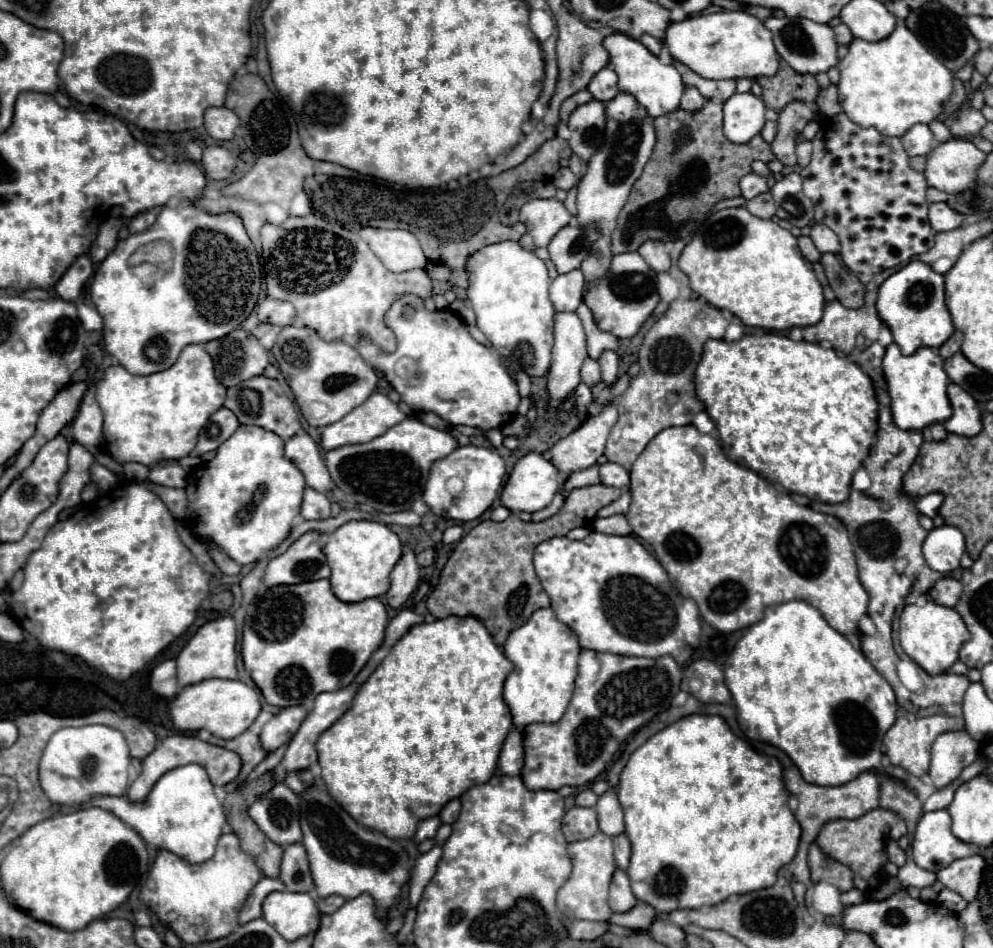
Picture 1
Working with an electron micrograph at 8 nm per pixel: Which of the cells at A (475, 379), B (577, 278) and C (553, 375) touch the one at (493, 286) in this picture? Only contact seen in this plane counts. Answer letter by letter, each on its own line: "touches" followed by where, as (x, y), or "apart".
A: touches (496, 350)
B: touches (550, 298)
C: touches (553, 344)

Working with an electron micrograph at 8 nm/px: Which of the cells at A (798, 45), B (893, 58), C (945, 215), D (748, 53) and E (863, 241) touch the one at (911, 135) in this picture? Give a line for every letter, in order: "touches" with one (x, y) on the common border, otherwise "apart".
A: apart
B: touches (913, 125)
C: apart
D: apart
E: touches (903, 147)

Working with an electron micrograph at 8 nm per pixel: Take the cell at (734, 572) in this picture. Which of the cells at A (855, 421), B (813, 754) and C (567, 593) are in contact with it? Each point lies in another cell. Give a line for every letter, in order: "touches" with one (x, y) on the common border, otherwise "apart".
A: touches (743, 465)
B: touches (802, 601)
C: touches (669, 577)

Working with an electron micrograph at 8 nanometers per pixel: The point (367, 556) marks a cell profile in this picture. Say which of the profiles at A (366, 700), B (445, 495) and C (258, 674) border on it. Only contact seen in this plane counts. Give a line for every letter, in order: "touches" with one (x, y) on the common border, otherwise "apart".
A: apart
B: apart
C: touches (347, 601)

